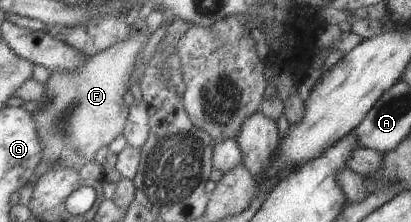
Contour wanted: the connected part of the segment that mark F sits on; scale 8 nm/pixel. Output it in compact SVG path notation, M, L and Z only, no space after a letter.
M137 18L132 24L129 38L116 40L110 47L87 57L76 69L49 73L47 81L41 84L45 87L46 99L44 102L37 101L39 108L29 113L42 146L40 160L55 163L53 168L60 166L61 169L71 169L77 175L79 169L94 158L95 152L101 146L107 147L116 136L122 134L128 115L128 106L123 103L123 94L128 90L129 75L134 69L135 56L147 41L149 33L148 25L144 20L145 18Z

